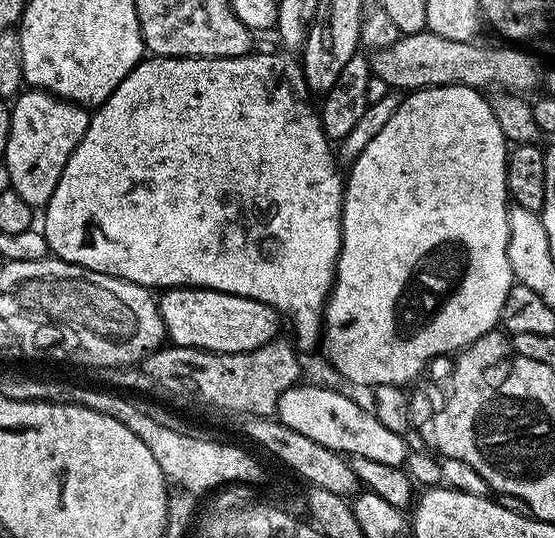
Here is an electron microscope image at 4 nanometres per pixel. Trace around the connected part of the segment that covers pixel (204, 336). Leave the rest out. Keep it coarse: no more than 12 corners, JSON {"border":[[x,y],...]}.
{"border":[[168,287],[167,339],[217,353],[255,351],[279,312],[249,297]]}

